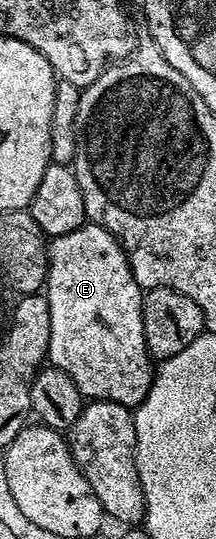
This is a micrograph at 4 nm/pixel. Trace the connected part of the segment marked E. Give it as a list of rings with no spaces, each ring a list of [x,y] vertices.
[[[83,224],[78,230],[73,230],[67,234],[61,234],[59,238],[53,239],[48,246],[48,269],[46,272],[46,285],[44,293],[50,305],[50,349],[48,358],[53,365],[58,366],[76,384],[76,388],[87,399],[102,399],[112,401],[116,404],[124,405],[129,408],[136,408],[148,396],[150,386],[154,382],[156,373],[155,363],[152,361],[150,350],[146,347],[146,337],[144,336],[144,320],[142,319],[142,299],[144,291],[141,286],[136,284],[136,280],[130,271],[130,260],[122,249],[122,243],[109,234],[104,226],[93,224]]]

